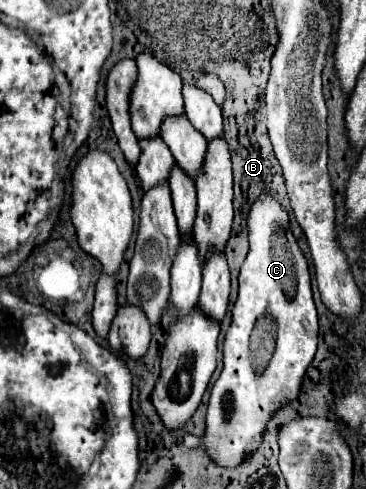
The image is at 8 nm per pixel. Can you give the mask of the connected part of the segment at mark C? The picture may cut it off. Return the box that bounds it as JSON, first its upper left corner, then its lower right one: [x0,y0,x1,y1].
[183,194,317,468]

